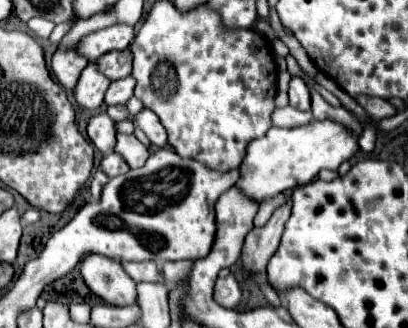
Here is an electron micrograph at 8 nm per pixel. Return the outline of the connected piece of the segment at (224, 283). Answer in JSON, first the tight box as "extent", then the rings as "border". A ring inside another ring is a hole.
{"extent":[214,273,242,309],"border":[[[230,273],[228,277],[220,277],[216,281],[216,287],[214,287],[214,301],[222,307],[228,307],[228,309],[236,309],[238,303],[242,299],[242,289],[236,281],[236,277]]]}

